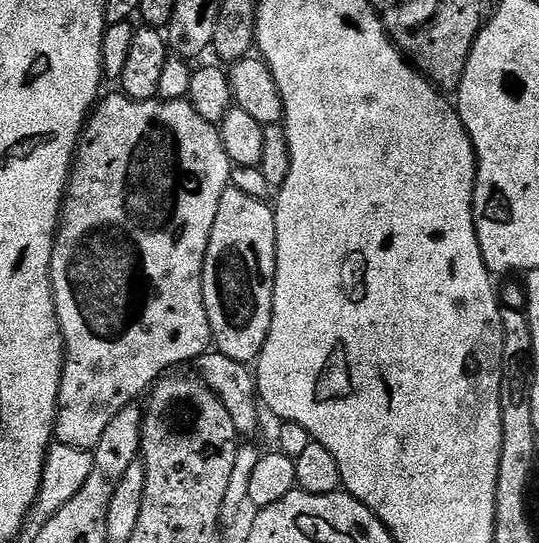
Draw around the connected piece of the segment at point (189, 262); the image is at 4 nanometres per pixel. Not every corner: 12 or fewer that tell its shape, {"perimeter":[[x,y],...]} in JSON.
{"perimeter":[[106,94],[49,266],[84,451],[210,350],[234,168],[188,101]]}

